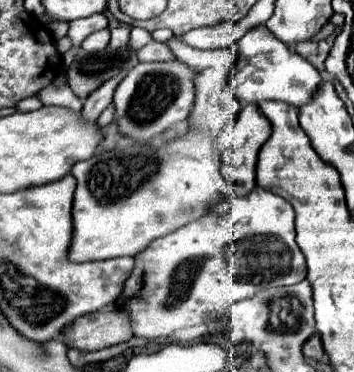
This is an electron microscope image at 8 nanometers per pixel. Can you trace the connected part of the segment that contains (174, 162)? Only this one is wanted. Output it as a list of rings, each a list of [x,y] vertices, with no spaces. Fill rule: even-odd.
[[[170,37],[166,43],[174,57],[200,71],[194,81],[196,105],[188,117],[190,129],[174,141],[104,151],[72,167],[78,187],[72,209],[74,239],[68,257],[76,263],[136,255],[150,241],[200,219],[212,205],[230,197],[230,185],[220,175],[214,145],[226,125],[240,113],[230,83],[226,83],[234,51],[230,47],[200,51],[180,41],[180,37]]]

